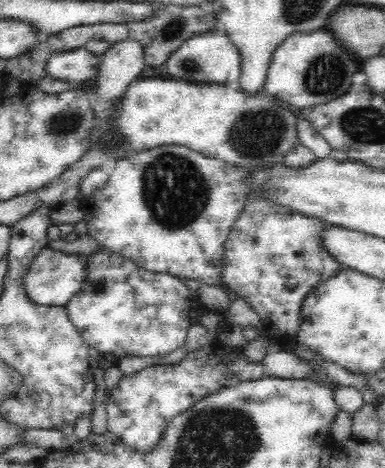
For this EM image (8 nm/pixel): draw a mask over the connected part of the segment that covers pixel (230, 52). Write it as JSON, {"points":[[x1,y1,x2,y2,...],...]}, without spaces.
{"points":[[215,28,214,31,206,31,202,35,183,41,181,46,168,56,164,69,170,77,188,83,227,83,237,86,241,74,240,65,240,54,236,44,232,43,224,30]]}

